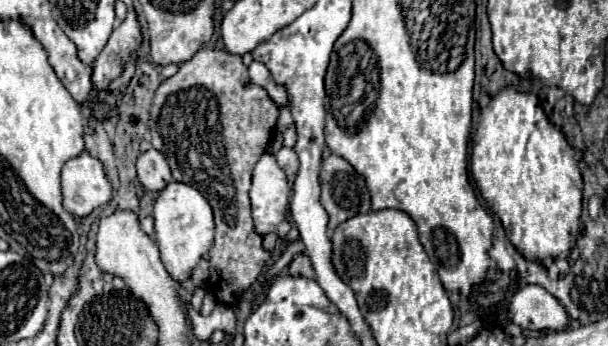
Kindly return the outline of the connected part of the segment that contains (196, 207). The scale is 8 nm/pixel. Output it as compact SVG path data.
M170 182L154 202L154 222L156 222L156 242L160 248L160 258L174 280L184 280L190 276L198 260L208 252L214 242L214 218L208 200L188 184Z

